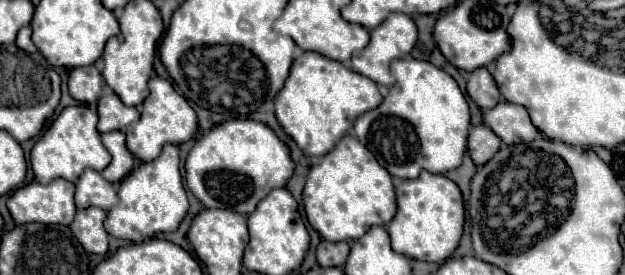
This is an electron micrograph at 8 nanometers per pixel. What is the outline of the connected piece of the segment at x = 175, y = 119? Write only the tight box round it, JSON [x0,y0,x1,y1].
[125,77,197,163]

